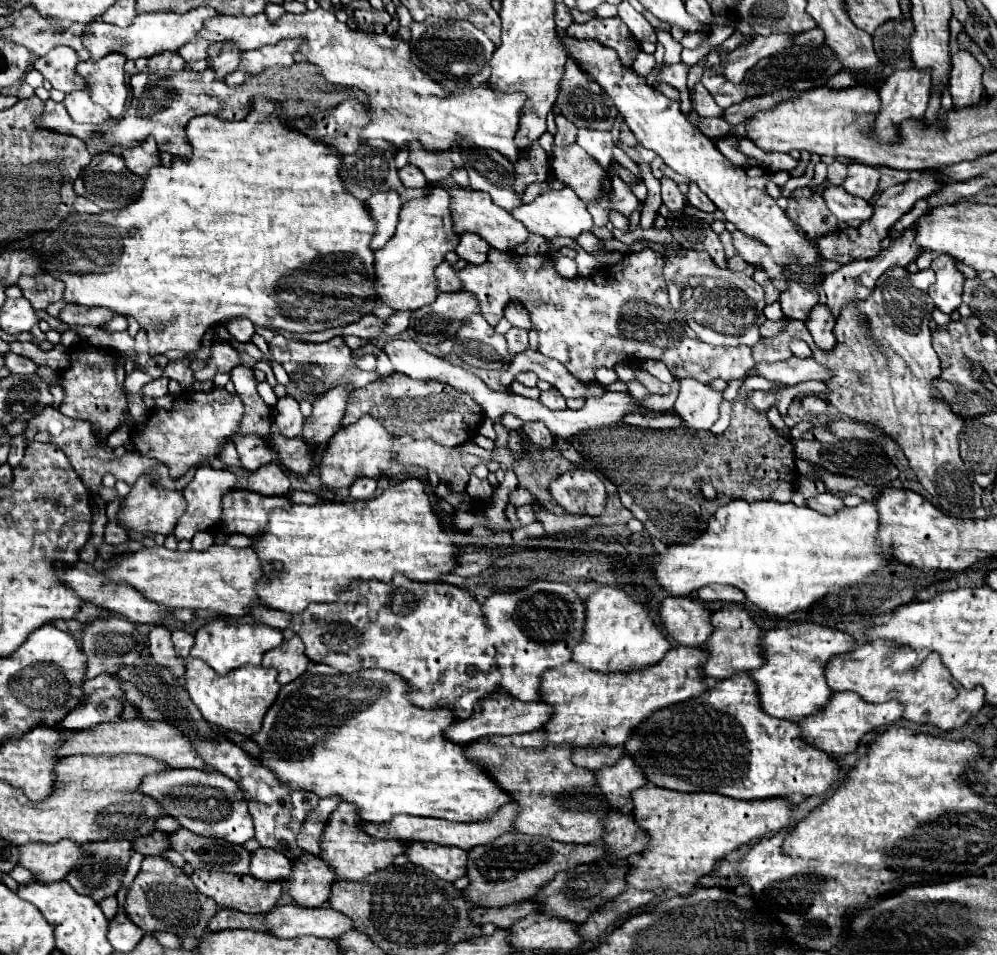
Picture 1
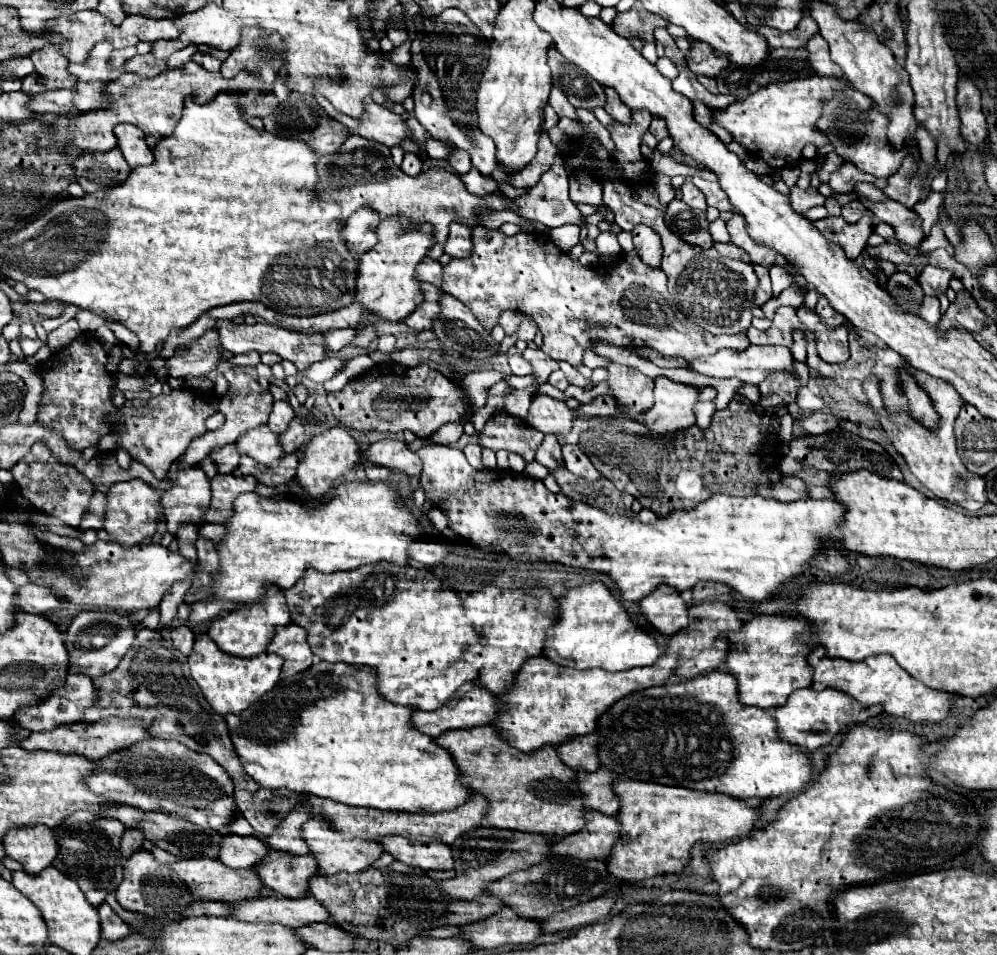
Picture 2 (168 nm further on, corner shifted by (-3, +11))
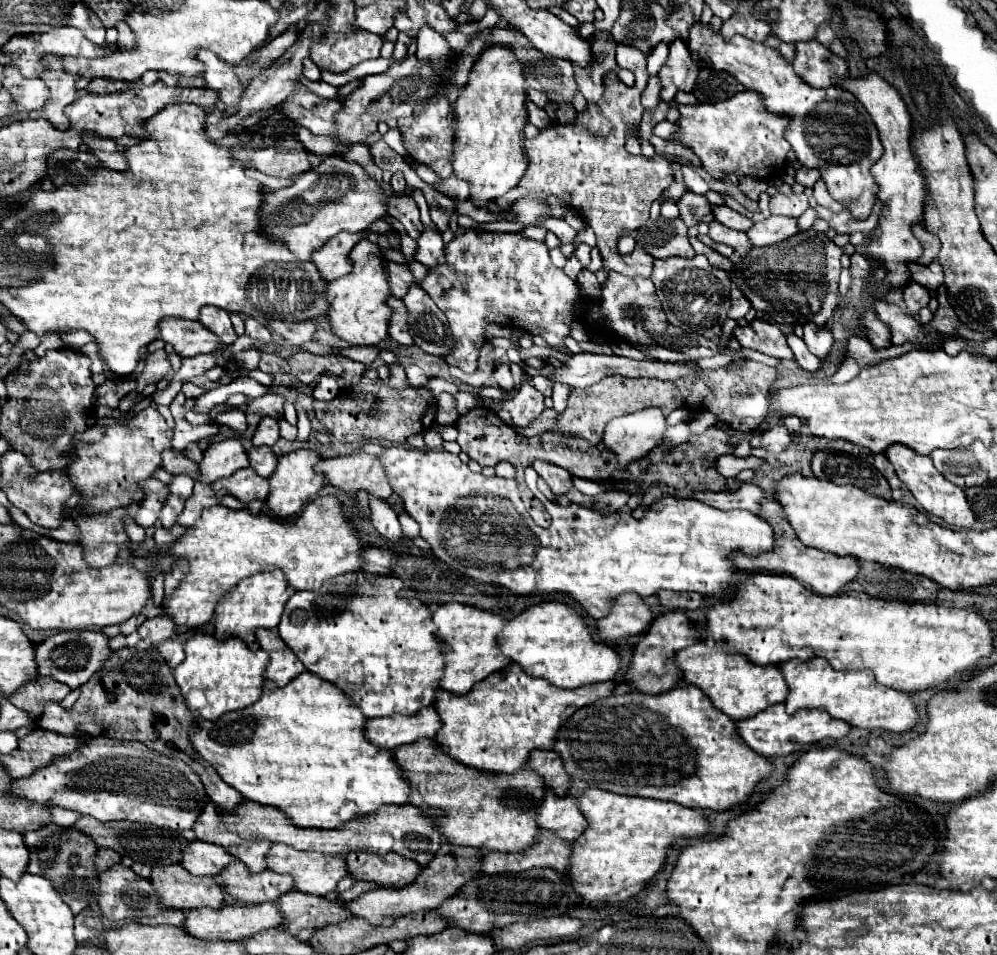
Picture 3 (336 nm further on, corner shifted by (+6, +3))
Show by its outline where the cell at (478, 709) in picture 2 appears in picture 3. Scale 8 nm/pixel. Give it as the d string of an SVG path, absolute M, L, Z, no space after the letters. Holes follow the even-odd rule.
M431 705L409 717L395 715L387 719L369 719L367 739L371 739L379 747L397 749L423 737L435 737L439 733L439 727L443 727L443 721L437 709Z

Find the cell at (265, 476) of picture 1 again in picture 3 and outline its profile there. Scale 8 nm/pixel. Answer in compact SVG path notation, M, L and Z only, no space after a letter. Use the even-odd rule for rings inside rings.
M251 467L239 469L231 477L221 479L221 485L229 489L229 493L235 495L243 503L249 503L255 499L265 501L269 495L269 479L257 475Z

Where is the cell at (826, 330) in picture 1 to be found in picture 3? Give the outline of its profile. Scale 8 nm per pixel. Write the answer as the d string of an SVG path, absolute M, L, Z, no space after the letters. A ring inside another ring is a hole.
M789 333L789 335L787 335L787 341L789 341L789 347L791 347L793 353L795 353L795 361L797 361L805 371L817 371L817 369L821 369L823 365L829 363L827 359L815 357L815 355L807 349L805 341L803 341L801 337L797 337L795 333Z

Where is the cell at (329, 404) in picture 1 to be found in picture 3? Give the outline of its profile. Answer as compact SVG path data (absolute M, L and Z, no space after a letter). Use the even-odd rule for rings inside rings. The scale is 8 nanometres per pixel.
M249 447L247 453L251 459L251 467L265 477L269 477L277 467L277 455L271 447Z

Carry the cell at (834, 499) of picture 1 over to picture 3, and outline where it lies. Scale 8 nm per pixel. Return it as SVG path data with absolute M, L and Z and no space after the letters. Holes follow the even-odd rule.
M743 483L737 491L719 491L719 493L695 493L693 499L699 499L711 507L717 509L747 509L751 513L761 511L761 499L765 497L765 491L757 485Z

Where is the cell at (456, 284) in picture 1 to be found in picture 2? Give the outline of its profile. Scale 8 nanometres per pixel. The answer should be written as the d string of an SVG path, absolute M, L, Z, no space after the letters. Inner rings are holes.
M424 257L420 261L420 267L416 267L416 279L432 283L434 287L440 287L440 279L442 279L442 265L430 257Z

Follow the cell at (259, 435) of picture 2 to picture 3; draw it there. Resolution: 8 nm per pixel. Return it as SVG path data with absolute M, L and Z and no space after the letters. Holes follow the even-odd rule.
M227 439L223 443L213 443L205 449L201 469L201 483L213 483L221 477L229 477L233 471L249 467L247 449L237 439Z

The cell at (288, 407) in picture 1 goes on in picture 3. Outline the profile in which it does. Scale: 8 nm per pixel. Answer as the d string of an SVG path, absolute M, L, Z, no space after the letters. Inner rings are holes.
M263 417L261 423L257 425L255 433L253 433L251 443L253 443L255 447L259 447L259 445L269 445L269 447L271 447L271 445L277 443L277 439L279 439L277 419L273 419L273 417Z

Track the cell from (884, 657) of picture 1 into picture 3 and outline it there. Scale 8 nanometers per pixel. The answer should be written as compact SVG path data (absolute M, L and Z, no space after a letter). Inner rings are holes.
M789 659L779 665L787 685L787 713L795 713L799 709L819 709L823 707L831 717L843 719L853 727L861 729L889 729L895 733L911 731L919 721L919 711L915 709L911 697L907 693L899 693L891 687L881 685L873 671L837 671L833 669L827 659Z

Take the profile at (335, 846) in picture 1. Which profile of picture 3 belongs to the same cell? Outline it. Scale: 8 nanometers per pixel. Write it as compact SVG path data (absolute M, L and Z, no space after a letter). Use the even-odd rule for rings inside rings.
M273 843L267 853L267 867L275 873L287 873L295 879L295 889L303 893L315 893L315 895L327 895L337 889L337 883L349 875L347 863L343 857L335 855L323 855L315 851L297 851L285 843Z

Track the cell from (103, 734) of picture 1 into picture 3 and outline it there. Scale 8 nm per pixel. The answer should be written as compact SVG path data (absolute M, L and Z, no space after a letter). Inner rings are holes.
M37 727L27 737L19 739L19 747L13 753L1 755L1 759L7 765L9 775L15 779L29 777L35 771L49 767L53 763L53 757L65 757L81 745L83 739L65 737L61 733Z

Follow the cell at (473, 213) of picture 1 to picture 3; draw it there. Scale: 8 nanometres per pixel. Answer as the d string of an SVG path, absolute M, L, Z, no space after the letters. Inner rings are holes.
M335 155L297 175L291 187L267 193L261 211L261 219L265 223L263 231L271 237L285 239L295 257L299 261L307 261L339 231L359 233L367 231L375 221L387 219L391 197L391 189L365 175L357 161Z

